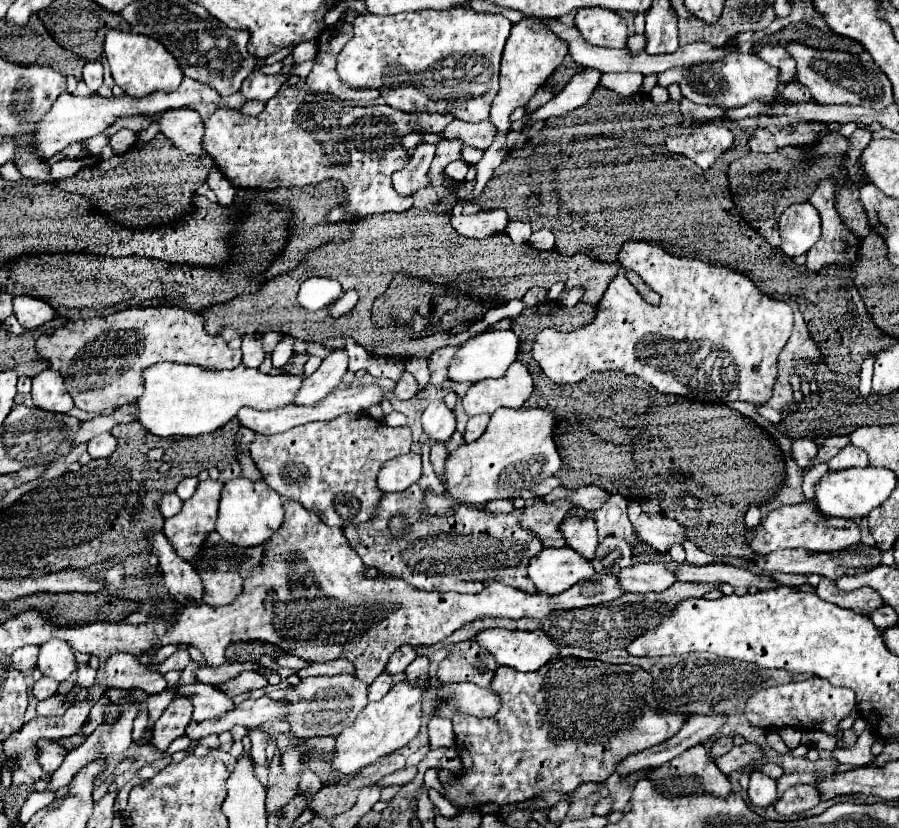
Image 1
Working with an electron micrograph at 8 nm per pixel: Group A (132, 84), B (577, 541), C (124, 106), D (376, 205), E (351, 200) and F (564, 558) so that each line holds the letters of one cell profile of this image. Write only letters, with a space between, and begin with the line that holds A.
A
B
C
D E
F

